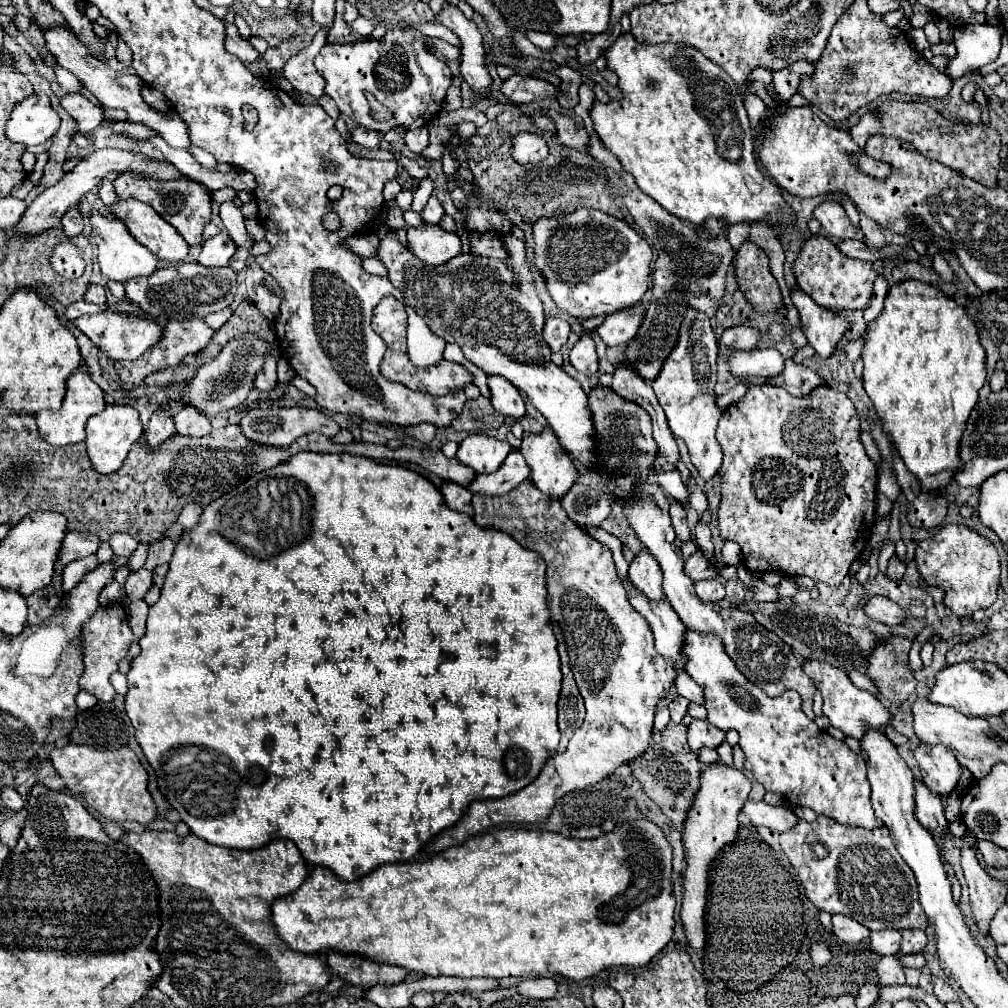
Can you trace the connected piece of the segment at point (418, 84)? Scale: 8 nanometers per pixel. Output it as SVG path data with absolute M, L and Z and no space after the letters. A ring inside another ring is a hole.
M394 28L378 42L368 40L354 44L326 44L314 60L316 70L326 80L324 94L336 102L340 114L350 116L358 126L376 132L388 132L398 126L408 130L426 126L440 112L446 90L452 84L452 74L446 62L436 58L422 40L424 36L412 28ZM366 90L370 90L380 104L394 112L392 120L376 122L370 116L370 104L364 96Z

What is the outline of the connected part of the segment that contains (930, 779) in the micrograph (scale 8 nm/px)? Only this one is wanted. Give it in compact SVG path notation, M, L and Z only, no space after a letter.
M920 744L914 758L922 770L922 782L936 794L948 796L960 778L960 764L946 746Z

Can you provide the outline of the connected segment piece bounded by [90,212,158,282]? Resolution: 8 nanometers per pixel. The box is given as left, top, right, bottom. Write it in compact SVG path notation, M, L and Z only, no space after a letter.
M94 212L90 220L92 220L92 234L96 238L94 242L98 246L98 264L106 278L116 282L130 282L132 278L140 276L144 278L148 274L154 274L154 270L158 268L158 258L154 258L140 242L136 242L122 222L114 218L104 218L98 212Z

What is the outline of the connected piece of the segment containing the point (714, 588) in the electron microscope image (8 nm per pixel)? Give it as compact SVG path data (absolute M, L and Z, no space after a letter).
M712 578L712 580L700 580L700 582L696 582L696 594L698 594L700 600L718 602L718 600L724 598L724 586L716 578Z

